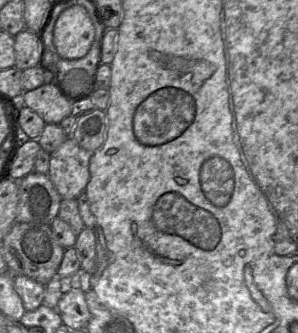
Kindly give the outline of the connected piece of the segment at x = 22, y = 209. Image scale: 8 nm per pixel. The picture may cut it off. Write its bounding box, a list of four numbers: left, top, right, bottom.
[16,171,61,225]

